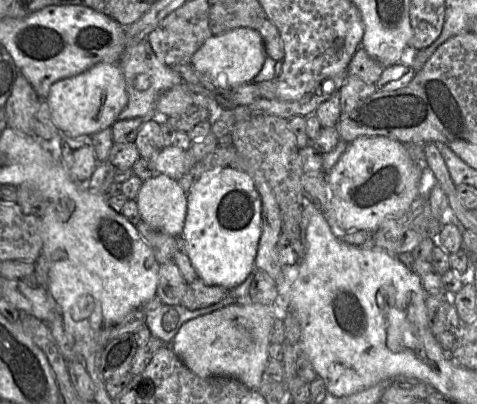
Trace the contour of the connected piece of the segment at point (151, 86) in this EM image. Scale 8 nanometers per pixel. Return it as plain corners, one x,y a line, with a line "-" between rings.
148,40
128,46
123,51
119,65
125,80
125,89
128,96
126,107
118,116
118,121
133,118
149,118
156,115
156,102
166,90
183,83
182,78
158,59

